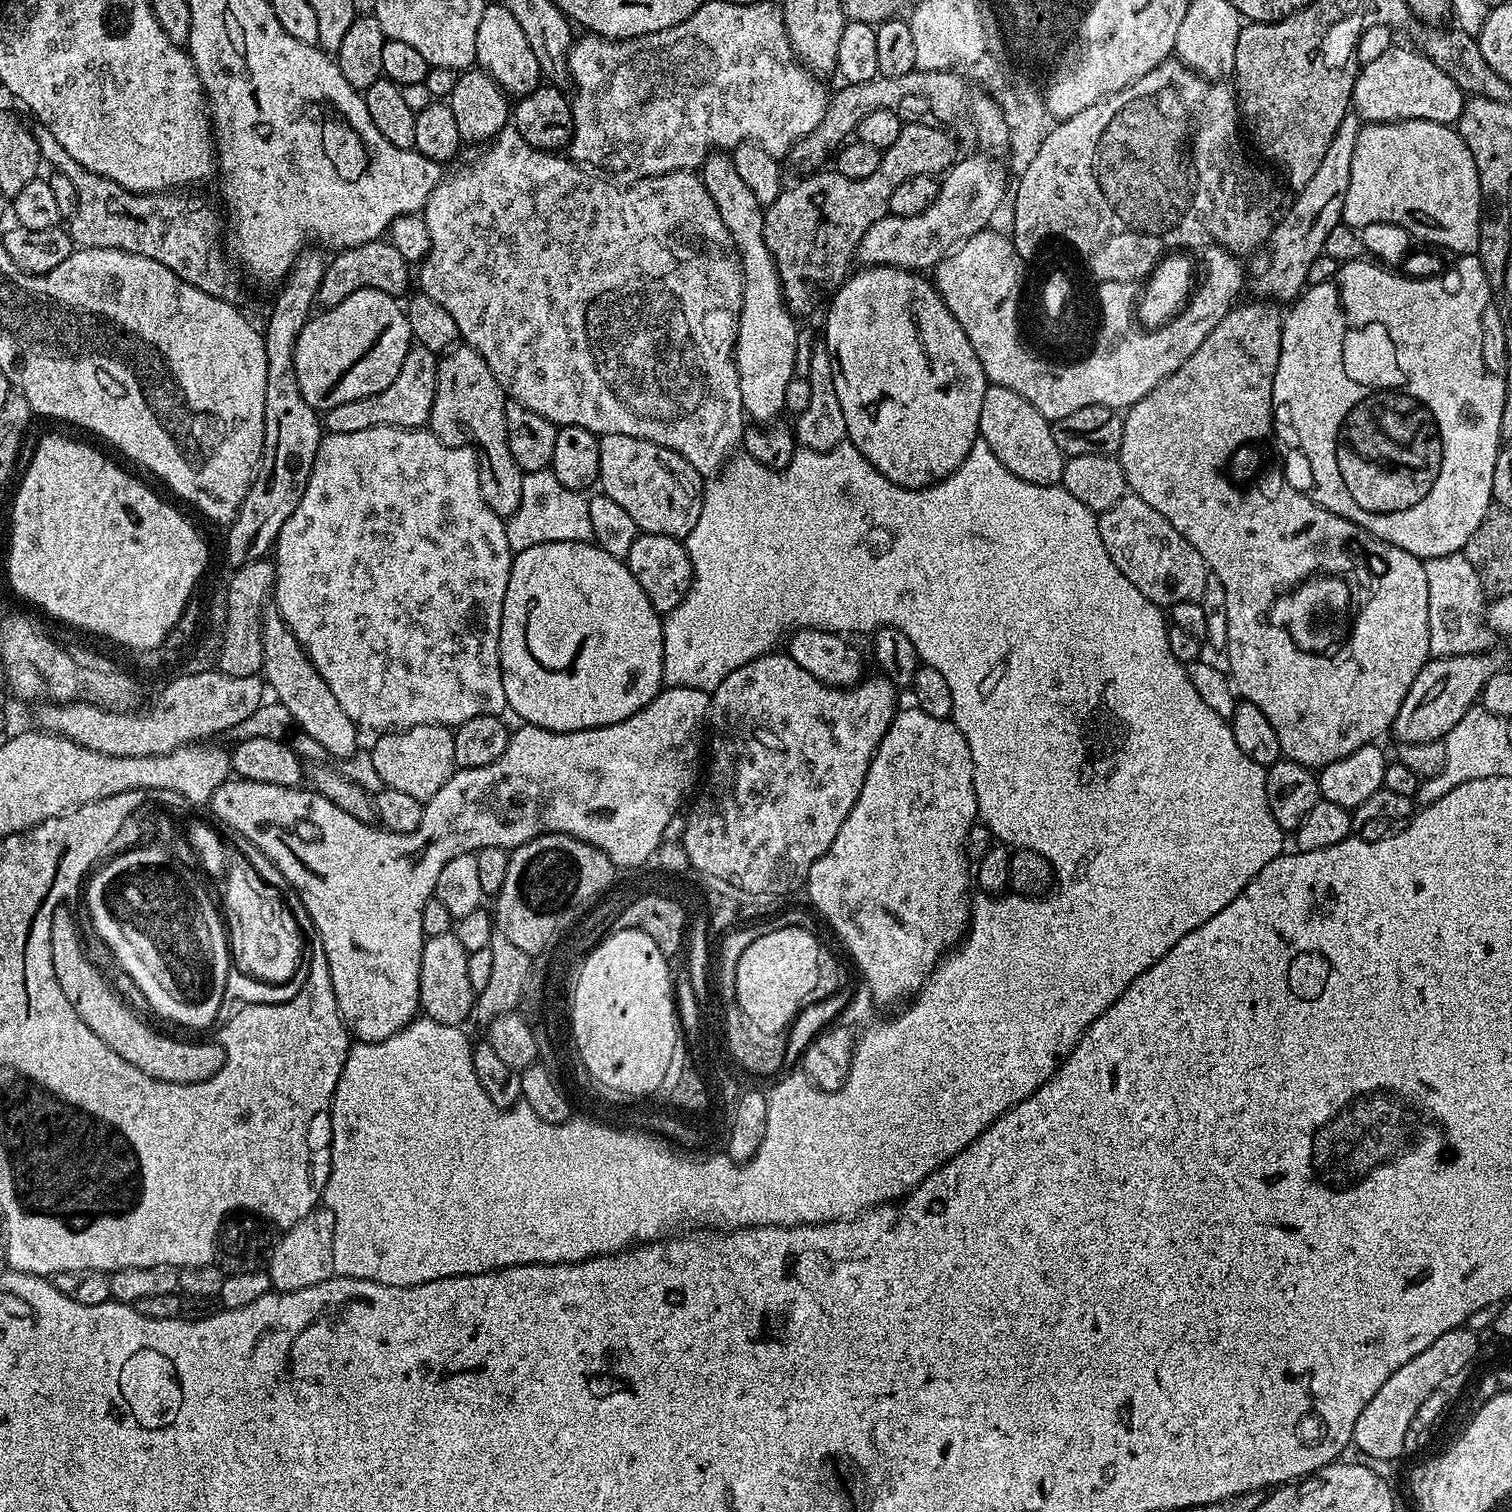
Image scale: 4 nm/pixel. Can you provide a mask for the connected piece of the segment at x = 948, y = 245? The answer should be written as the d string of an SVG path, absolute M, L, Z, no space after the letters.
M980 155L984 156L957 159L947 169L946 175L940 180L938 198L934 198L934 202L930 202L922 214L914 214L910 218L889 214L874 222L874 226L862 234L855 259L864 266L889 264L909 270L932 270L943 256L962 241L985 231L991 225L988 223L992 215L1004 200L1004 172L992 161L995 159L991 155Z

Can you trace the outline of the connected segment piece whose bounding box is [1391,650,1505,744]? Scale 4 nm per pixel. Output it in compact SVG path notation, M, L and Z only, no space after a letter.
M1496 651L1428 659L1414 686L1410 686L1410 694L1406 694L1406 702L1402 702L1402 710L1398 710L1398 718L1392 724L1391 731L1396 732L1397 741L1400 744L1443 741L1448 732L1454 730L1462 714L1479 701L1484 683L1505 667L1503 654Z

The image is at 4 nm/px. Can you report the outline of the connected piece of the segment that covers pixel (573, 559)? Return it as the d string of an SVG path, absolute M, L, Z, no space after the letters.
M542 542L530 550L515 553L512 558L510 582L506 582L506 598L502 606L500 627L500 673L502 690L508 692L508 708L516 711L525 724L533 724L551 732L577 732L622 722L648 703L665 687L663 666L663 624L661 613L650 602L645 591L638 588L638 578L630 574L627 563L606 554L595 542Z

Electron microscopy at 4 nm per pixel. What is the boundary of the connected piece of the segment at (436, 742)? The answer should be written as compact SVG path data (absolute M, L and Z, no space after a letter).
M415 724L377 736L380 737L372 748L372 768L380 775L379 783L385 788L403 790L410 798L427 802L434 794L443 792L446 782L457 771L454 731L447 724Z

